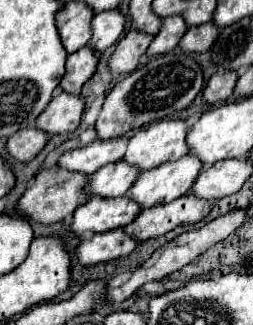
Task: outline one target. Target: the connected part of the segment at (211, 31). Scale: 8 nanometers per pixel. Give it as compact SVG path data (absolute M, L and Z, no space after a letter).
M207 22L207 24L201 24L201 26L195 26L195 28L189 28L185 32L185 36L181 38L179 42L179 48L181 52L185 54L197 54L197 52L205 52L211 48L211 44L215 42L217 38L217 26Z

